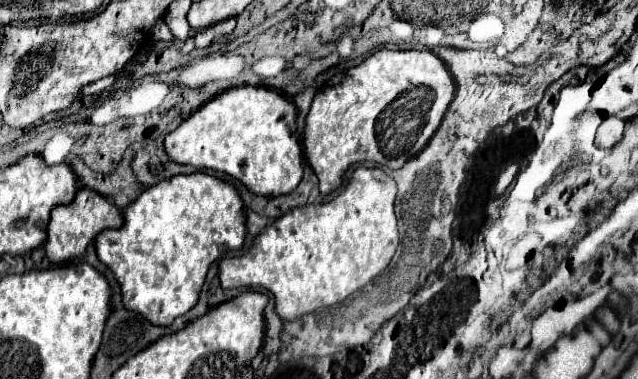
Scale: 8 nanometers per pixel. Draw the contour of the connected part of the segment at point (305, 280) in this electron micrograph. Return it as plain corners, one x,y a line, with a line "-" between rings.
357,167
339,195
323,205
297,207
255,239
253,249
237,259
223,259
221,287
263,287
275,295
275,313
283,321
299,319
321,307
345,301
381,275
399,247
393,213
397,183
383,169

